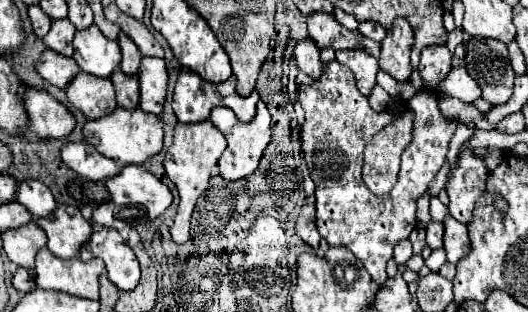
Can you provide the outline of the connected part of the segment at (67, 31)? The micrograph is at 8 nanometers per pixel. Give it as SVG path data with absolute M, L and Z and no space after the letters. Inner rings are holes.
M67 18L65 20L55 20L51 24L49 34L43 38L43 42L45 42L47 48L51 48L51 50L55 50L55 52L59 52L59 54L63 54L67 58L71 58L73 52L75 52L73 44L71 44L75 32L77 32L77 28Z

